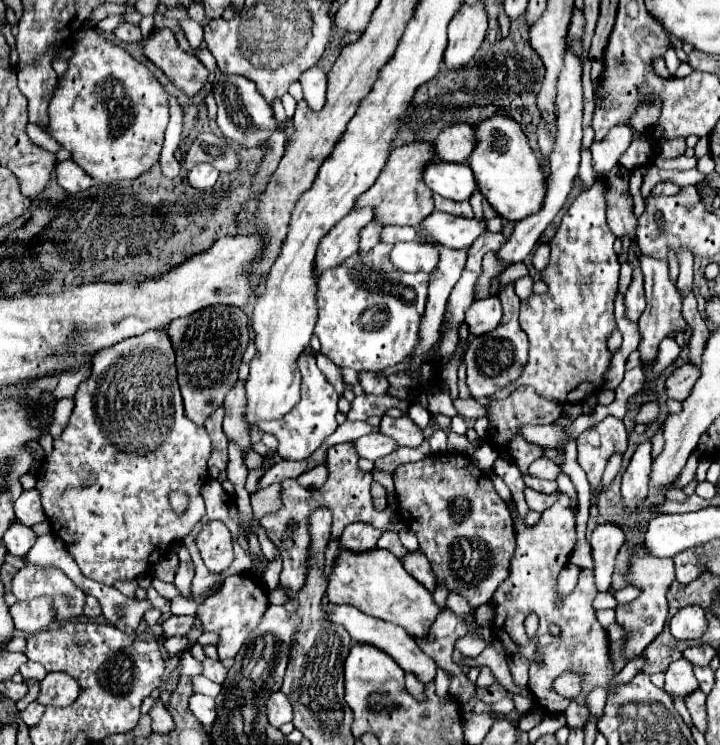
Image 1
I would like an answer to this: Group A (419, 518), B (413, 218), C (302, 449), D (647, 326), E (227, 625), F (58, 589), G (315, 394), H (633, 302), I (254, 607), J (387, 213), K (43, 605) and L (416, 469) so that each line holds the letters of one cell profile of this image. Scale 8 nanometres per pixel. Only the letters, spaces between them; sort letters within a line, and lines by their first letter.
A L
B J
C G
D
E I
F
H
K

